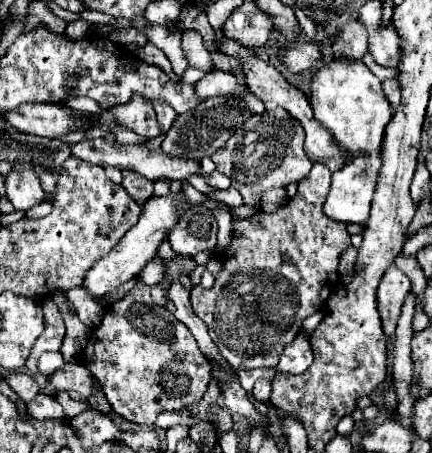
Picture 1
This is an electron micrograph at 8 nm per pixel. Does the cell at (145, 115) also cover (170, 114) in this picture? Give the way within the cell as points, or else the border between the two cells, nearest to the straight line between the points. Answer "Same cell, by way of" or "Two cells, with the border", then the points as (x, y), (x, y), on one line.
Two cells, with the border (152, 101), (156, 112), (156, 117), (159, 121), (159, 124), (161, 125), (161, 132), (163, 134)

